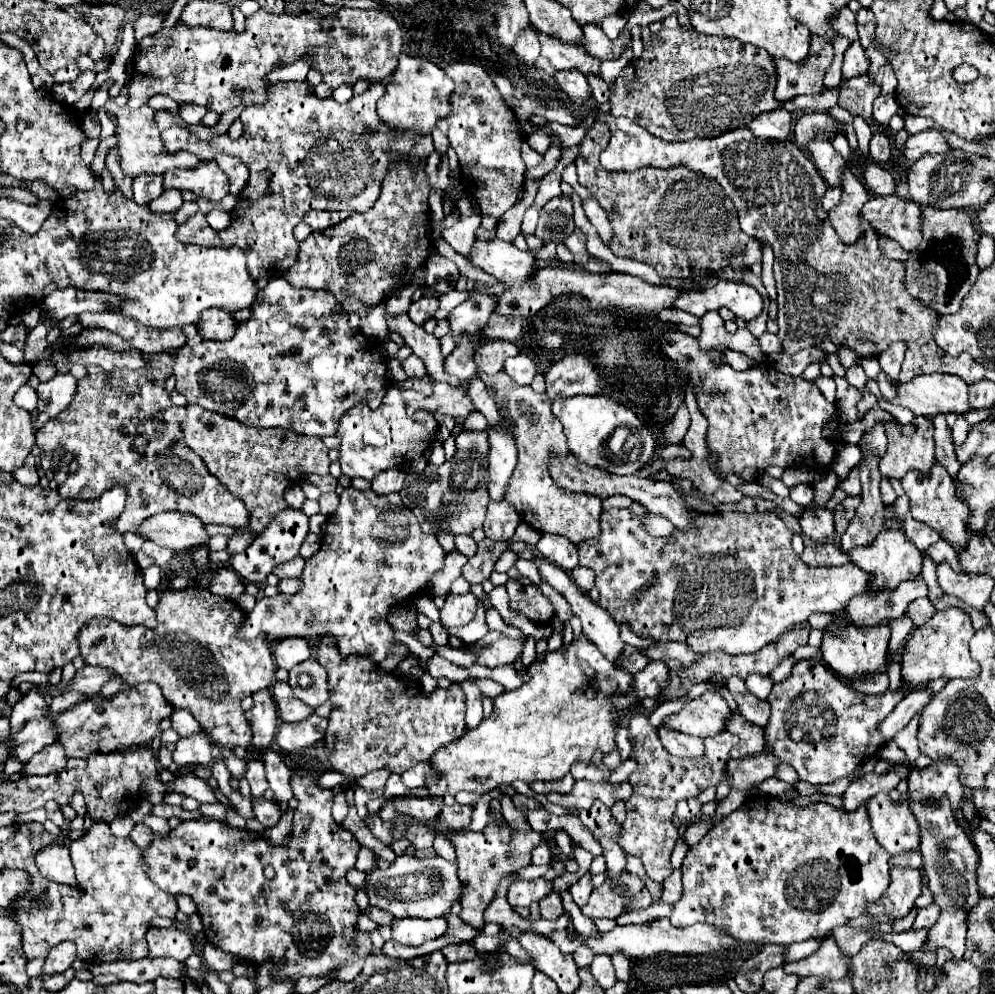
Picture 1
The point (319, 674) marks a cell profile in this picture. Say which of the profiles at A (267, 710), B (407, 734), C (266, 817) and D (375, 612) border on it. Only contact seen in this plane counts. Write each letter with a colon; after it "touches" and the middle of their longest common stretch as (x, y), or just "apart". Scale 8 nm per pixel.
A: apart
B: touches (328, 681)
C: apart
D: apart

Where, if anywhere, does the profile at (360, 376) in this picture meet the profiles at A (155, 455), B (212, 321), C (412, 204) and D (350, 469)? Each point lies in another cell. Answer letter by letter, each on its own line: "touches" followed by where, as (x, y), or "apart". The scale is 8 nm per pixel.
A: touches (172, 364)
B: touches (224, 339)
C: touches (310, 288)
D: touches (362, 403)

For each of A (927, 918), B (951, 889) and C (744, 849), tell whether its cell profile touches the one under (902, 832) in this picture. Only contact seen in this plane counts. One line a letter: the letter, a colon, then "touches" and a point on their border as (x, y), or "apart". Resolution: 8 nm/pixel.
A: apart
B: touches (917, 823)
C: touches (874, 833)

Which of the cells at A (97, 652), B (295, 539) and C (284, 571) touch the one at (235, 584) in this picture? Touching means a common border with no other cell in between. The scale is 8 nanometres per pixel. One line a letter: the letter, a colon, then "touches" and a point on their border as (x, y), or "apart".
A: touches (219, 595)
B: touches (236, 574)
C: apart

